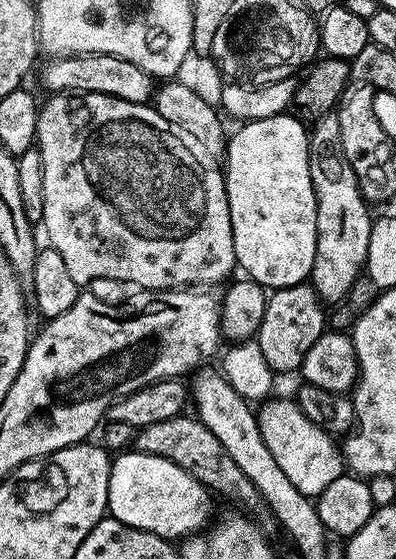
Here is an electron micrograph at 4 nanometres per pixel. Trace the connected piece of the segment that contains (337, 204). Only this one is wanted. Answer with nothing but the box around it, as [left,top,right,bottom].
[308,112,373,303]

